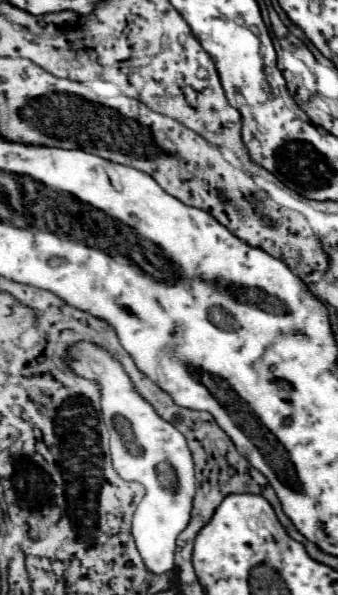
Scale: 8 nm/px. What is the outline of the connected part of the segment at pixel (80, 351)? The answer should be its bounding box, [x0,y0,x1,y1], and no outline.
[64,341,194,573]

